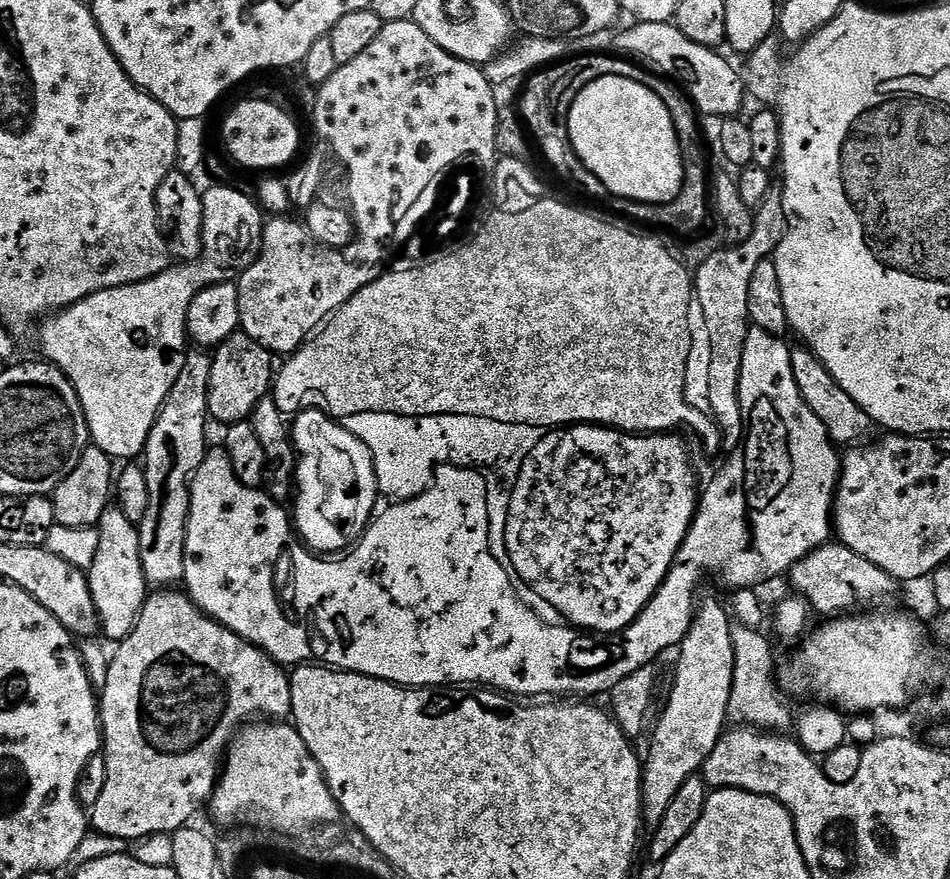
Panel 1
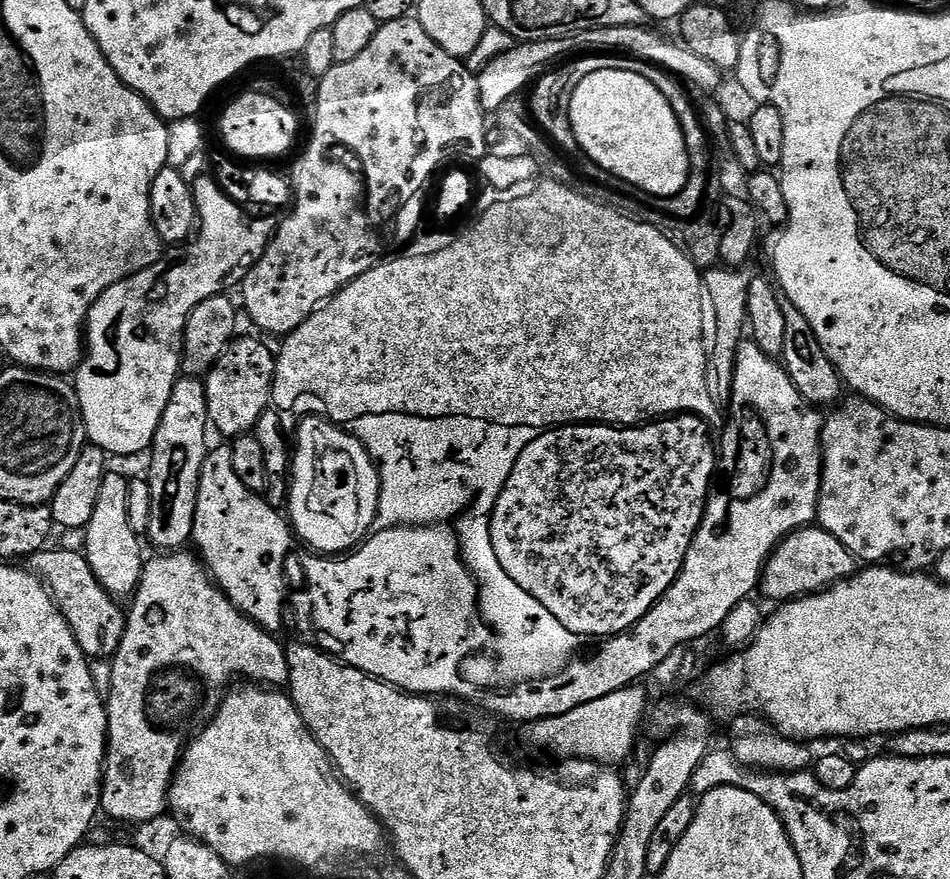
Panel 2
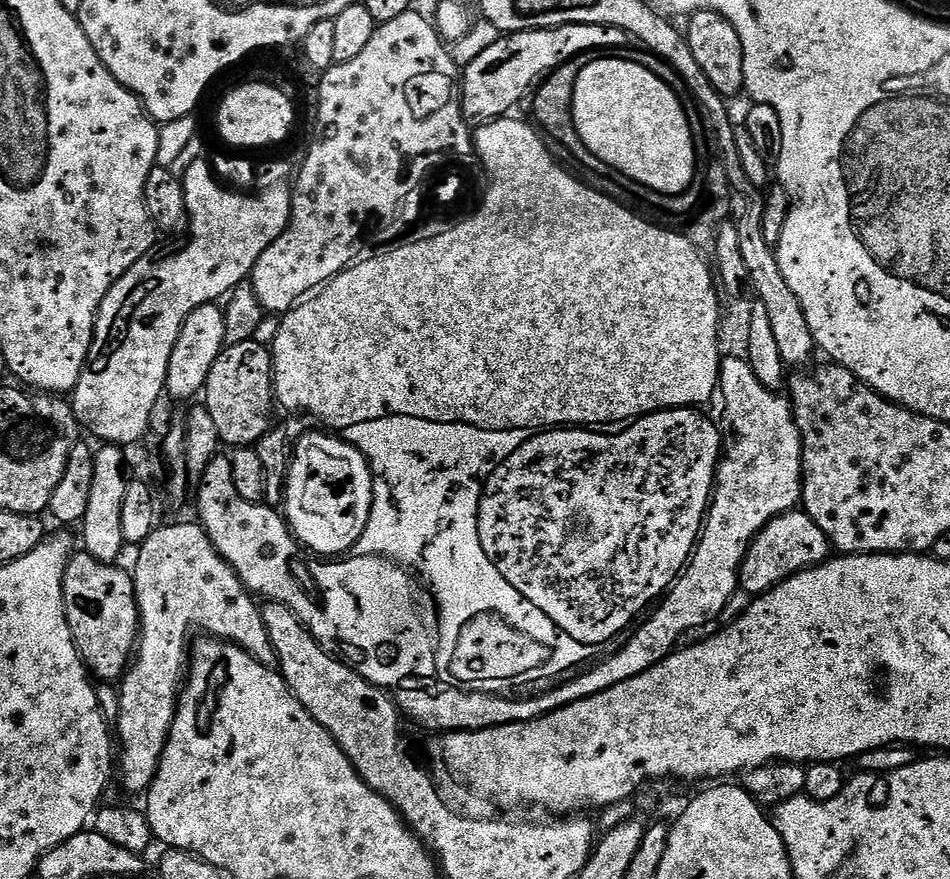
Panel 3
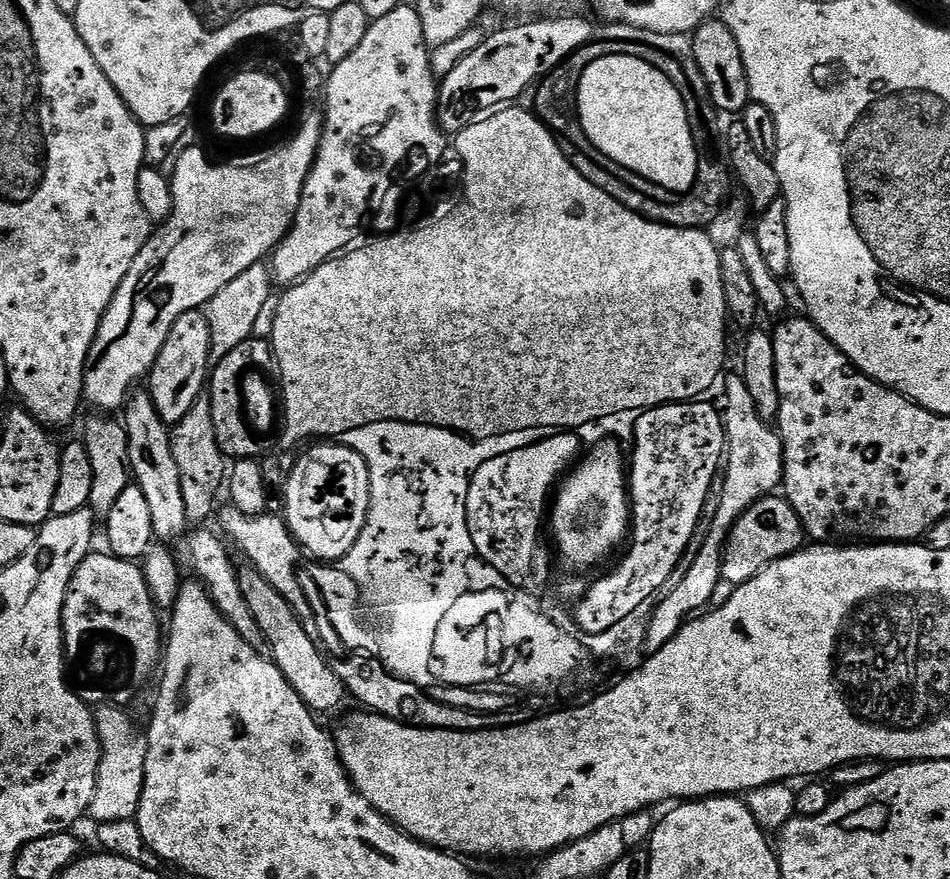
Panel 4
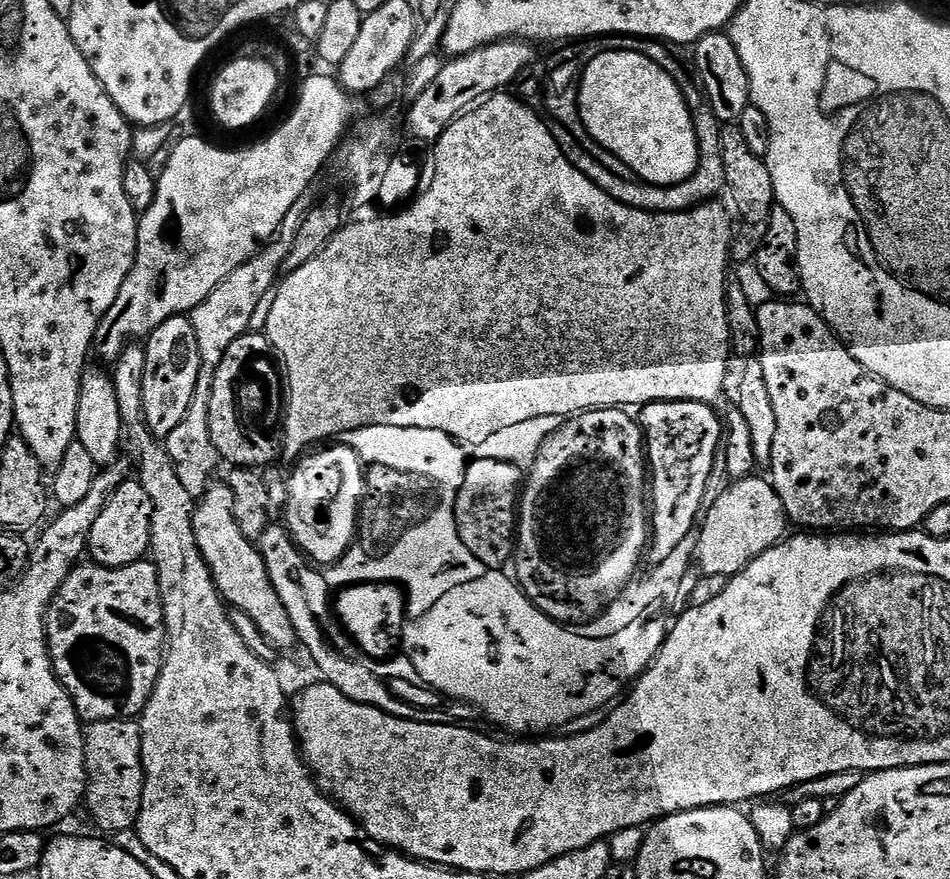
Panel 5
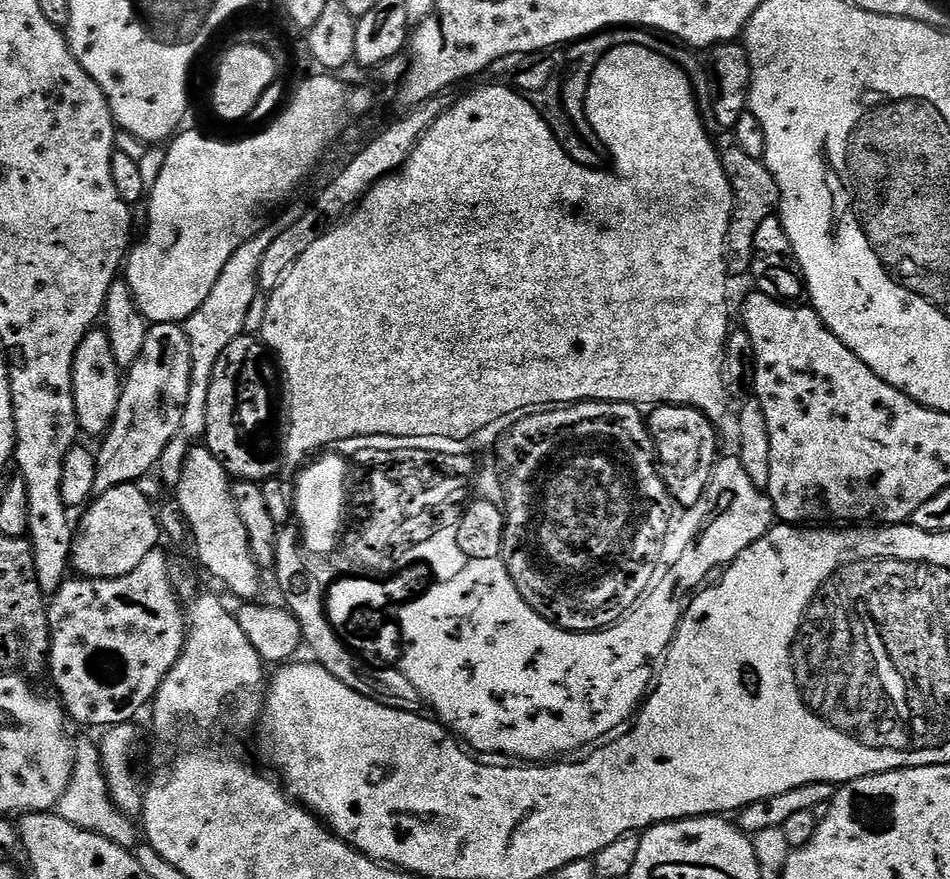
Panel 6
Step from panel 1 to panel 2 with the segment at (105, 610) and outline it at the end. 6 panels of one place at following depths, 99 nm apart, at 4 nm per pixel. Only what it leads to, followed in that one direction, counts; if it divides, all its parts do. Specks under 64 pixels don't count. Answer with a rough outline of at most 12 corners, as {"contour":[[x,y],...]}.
{"contour":[[105,475],[82,529],[90,570],[131,597],[146,561],[130,526],[129,477]]}

